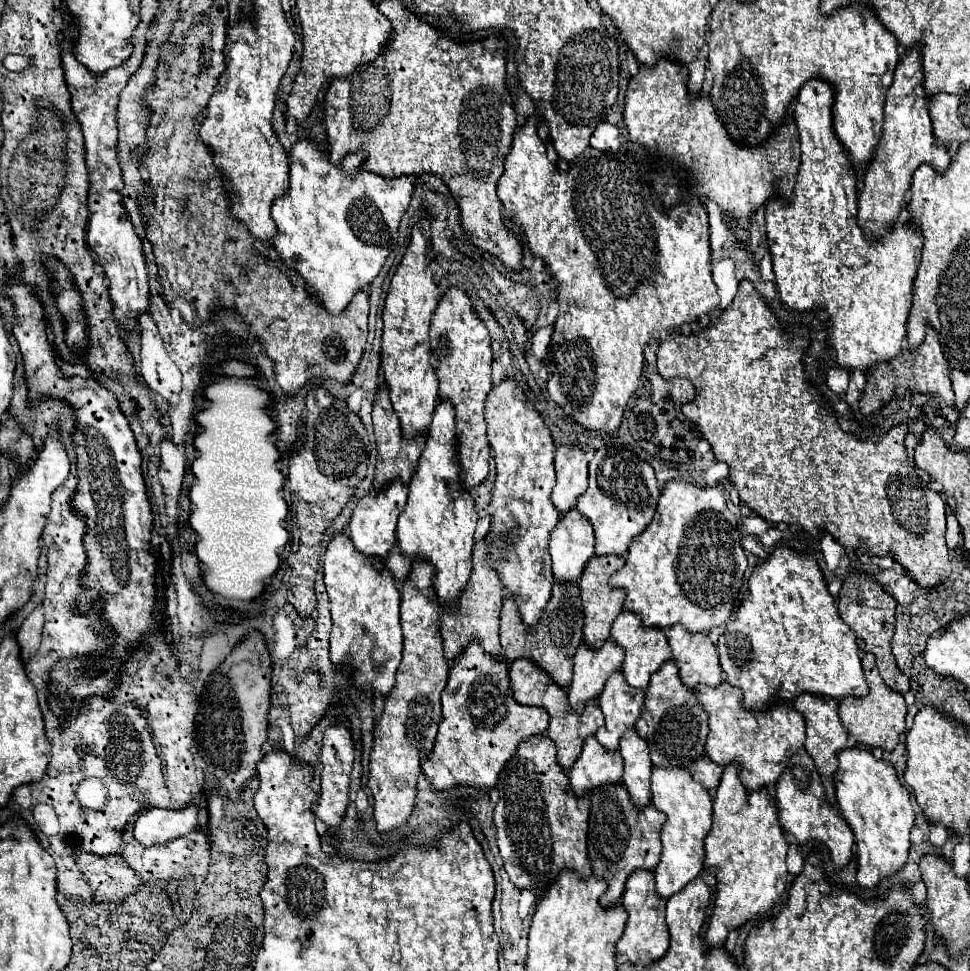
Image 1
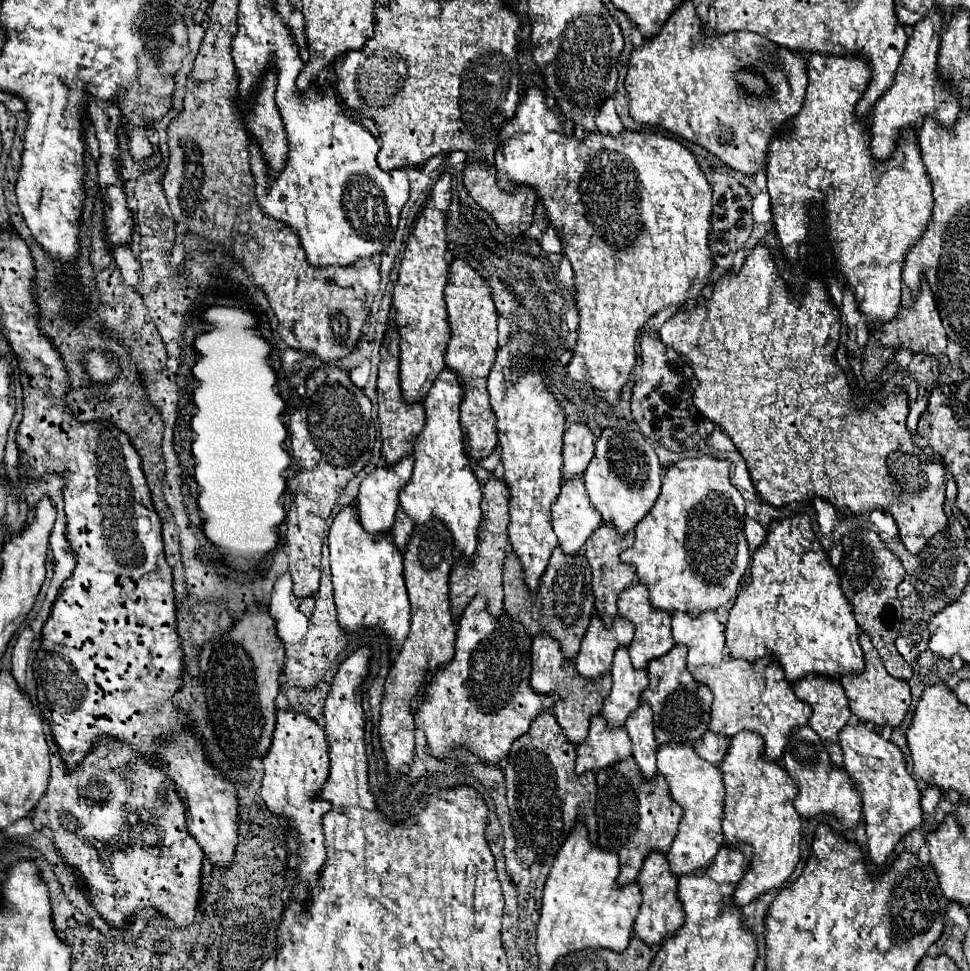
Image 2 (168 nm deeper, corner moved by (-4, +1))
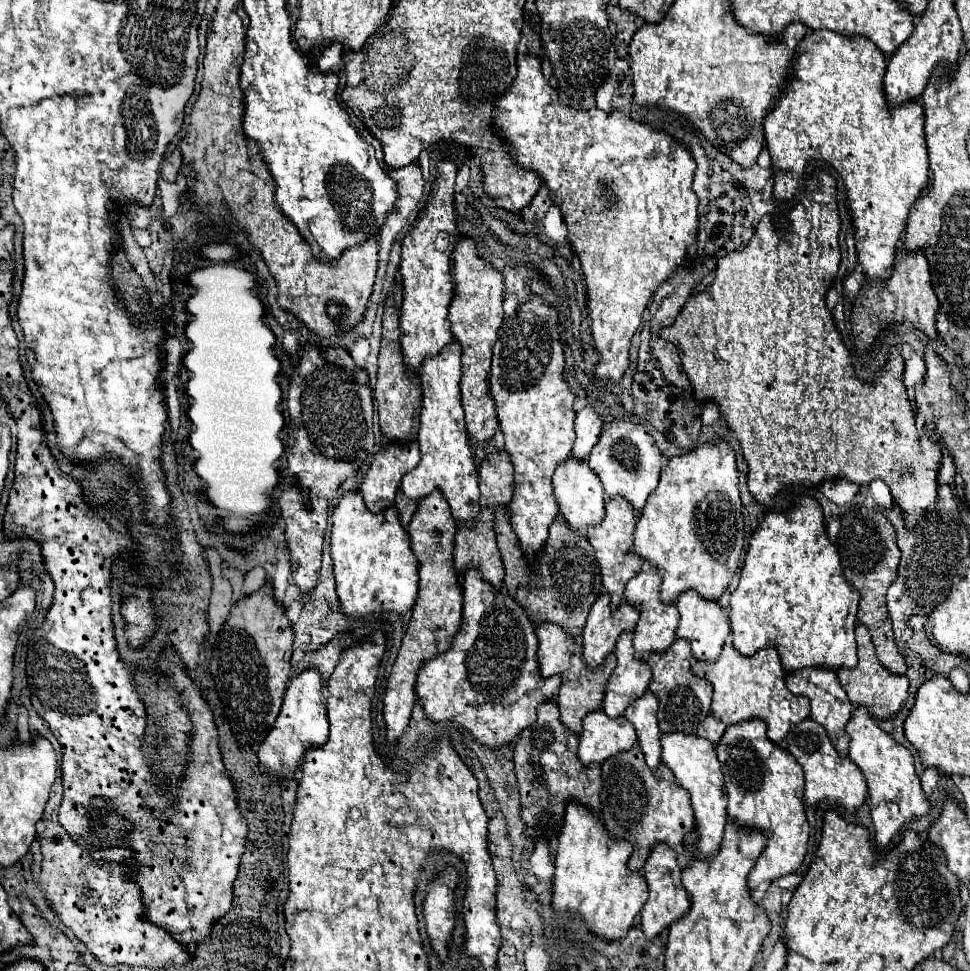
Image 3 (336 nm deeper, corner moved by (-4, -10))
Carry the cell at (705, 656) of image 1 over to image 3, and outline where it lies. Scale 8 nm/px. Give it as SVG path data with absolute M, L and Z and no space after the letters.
M686 592L684 596L680 596L676 606L678 606L678 612L680 612L676 638L684 638L684 640L690 642L690 648L692 648L692 654L694 654L696 660L700 660L700 662L718 660L722 646L724 646L724 642L730 634L730 622L724 616L722 608L716 602L700 600L700 596L696 596L696 592Z

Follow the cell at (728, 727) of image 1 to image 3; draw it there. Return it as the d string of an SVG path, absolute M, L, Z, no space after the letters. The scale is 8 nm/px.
M728 642L724 646L724 652L720 654L720 660L716 664L700 664L692 662L692 672L698 678L710 680L714 686L714 698L712 698L712 716L726 726L736 726L742 722L748 722L752 718L758 718L766 722L768 726L768 738L778 744L792 724L802 722L810 716L810 702L804 696L794 696L788 692L784 682L784 670L780 664L780 656L774 648L764 648L756 652L756 656L740 656L740 652L734 650L734 646Z

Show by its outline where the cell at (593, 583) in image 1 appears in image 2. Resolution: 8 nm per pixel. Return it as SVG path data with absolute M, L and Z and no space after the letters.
M600 525L596 529L596 533L592 533L592 537L586 541L586 557L592 569L592 589L594 589L594 597L596 597L596 611L600 613L602 621L606 627L612 625L614 617L616 617L616 601L618 595L636 579L636 569L632 569L632 565L626 565L620 561L620 551L632 547L634 543L634 533L626 533L624 537L620 537L620 533L616 533L616 529L612 529L612 525Z

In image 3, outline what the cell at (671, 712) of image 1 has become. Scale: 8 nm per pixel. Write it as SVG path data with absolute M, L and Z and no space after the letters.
M678 640L672 644L664 656L650 656L648 666L652 668L652 682L648 686L648 692L652 692L660 700L658 708L658 726L662 734L670 732L684 732L684 734L696 734L698 724L710 714L710 702L712 702L712 684L706 680L700 680L690 670L692 652L688 648L686 640Z

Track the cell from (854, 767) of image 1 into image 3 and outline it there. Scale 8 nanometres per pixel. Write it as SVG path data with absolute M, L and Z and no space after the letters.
M856 708L850 722L846 724L846 734L850 736L850 752L852 762L862 770L864 780L868 784L868 804L870 816L874 822L874 842L878 848L886 848L892 838L902 830L904 824L912 822L928 814L930 802L924 798L920 790L920 780L914 770L914 758L910 750L900 746L892 736L888 736L876 720L868 716L866 708Z

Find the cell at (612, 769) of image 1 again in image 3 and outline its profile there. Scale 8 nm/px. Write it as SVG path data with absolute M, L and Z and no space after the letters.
M596 710L584 718L580 732L578 758L584 766L602 764L604 760L628 752L636 744L636 732L622 716L612 720L604 710Z

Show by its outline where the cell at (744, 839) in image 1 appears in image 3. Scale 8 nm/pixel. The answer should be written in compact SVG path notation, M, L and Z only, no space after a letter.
M760 720L728 728L718 748L718 762L728 792L728 818L746 830L768 836L768 844L758 858L758 866L748 876L748 888L756 890L762 882L774 882L780 876L794 874L808 848L808 820L804 814L804 772L778 744L766 736Z

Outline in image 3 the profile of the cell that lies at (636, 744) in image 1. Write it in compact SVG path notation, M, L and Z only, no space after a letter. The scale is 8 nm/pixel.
M646 692L636 702L630 704L628 712L624 712L624 718L636 730L638 746L652 772L656 772L660 764L660 730L656 722L656 710L658 710L658 700L650 696L650 692Z

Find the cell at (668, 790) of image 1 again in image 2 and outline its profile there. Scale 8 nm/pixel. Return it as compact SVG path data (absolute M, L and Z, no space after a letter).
M660 745L658 747L658 773L662 773L670 785L672 799L684 809L684 817L680 821L678 835L668 851L668 863L672 867L674 875L686 875L694 873L702 867L706 867L718 849L724 845L724 835L722 835L722 817L724 817L724 781L722 781L722 771L720 767L712 765L710 761L702 759L692 745Z

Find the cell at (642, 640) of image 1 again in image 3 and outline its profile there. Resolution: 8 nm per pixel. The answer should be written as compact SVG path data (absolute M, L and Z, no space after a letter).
M644 566L632 580L628 580L626 584L626 592L624 592L624 598L628 604L634 604L640 612L640 620L638 620L638 626L634 628L634 650L636 650L636 658L638 660L646 660L650 654L654 652L666 652L674 640L676 640L676 624L678 624L678 612L676 612L676 606L674 604L664 604L660 600L660 570L656 568L648 568Z

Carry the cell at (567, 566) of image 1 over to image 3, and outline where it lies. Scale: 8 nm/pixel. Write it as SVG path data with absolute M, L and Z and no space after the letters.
M568 458L556 470L558 472L552 476L554 498L558 504L558 512L564 516L570 530L584 534L588 528L598 526L604 518L604 490L600 488L600 480L596 480L596 474L588 468L588 462L584 460L584 464L576 464L576 460Z

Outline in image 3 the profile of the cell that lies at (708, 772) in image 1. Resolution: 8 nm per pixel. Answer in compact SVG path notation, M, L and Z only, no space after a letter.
M708 716L700 726L698 726L698 736L702 736L702 738L706 738L706 740L710 740L714 746L718 746L718 742L722 740L722 736L724 736L724 732L726 732L726 724L722 724L722 722L718 722L714 716Z

